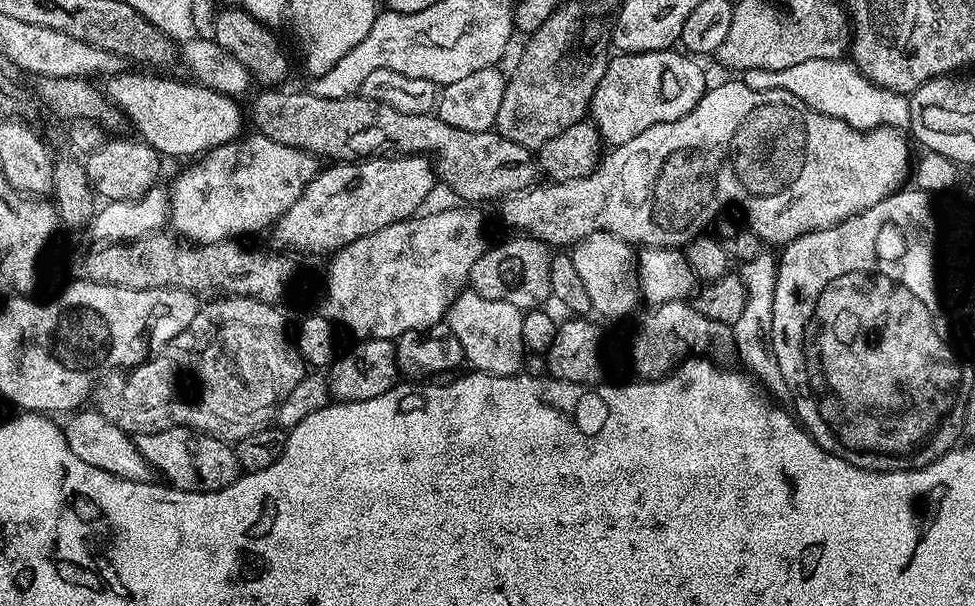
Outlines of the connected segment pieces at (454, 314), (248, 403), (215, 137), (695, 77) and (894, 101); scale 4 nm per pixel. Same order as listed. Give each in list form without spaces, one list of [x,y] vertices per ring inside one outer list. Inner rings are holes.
[[[465,290],[448,307],[446,323],[454,338],[462,342],[467,363],[477,372],[491,376],[515,376],[525,367],[526,347],[522,326],[525,313],[510,302],[498,302],[494,298],[482,298],[482,294]]]
[[[256,300],[248,304],[248,320],[238,314],[236,320],[228,320],[228,328],[212,340],[212,348],[204,352],[204,360],[200,360],[200,380],[204,380],[204,404],[200,404],[200,412],[188,412],[192,420],[196,420],[196,428],[204,424],[204,432],[212,428],[224,428],[224,432],[258,432],[261,428],[271,425],[276,410],[290,390],[302,382],[306,375],[306,365],[290,339],[290,328],[284,325],[284,316],[276,304],[267,304]]]
[[[125,70],[103,81],[102,91],[121,112],[127,123],[136,127],[135,135],[158,150],[161,157],[207,154],[213,148],[229,144],[241,135],[240,127],[246,120],[240,117],[240,108],[231,96],[224,96],[212,88],[204,88],[195,82],[183,84],[171,80],[168,74],[143,76],[143,71]]]
[[[680,50],[625,52],[607,61],[602,78],[592,95],[590,120],[608,146],[628,144],[642,130],[662,122],[678,122],[698,106],[710,81],[700,69],[701,61]]]
[[[847,59],[798,62],[781,72],[763,72],[756,68],[747,73],[746,83],[755,92],[781,88],[806,102],[816,112],[833,116],[853,130],[879,130],[885,126],[904,126],[908,122],[908,96],[886,90],[870,82]]]

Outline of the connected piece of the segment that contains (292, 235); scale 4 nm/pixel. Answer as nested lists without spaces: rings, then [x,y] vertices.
[[[389,154],[360,158],[355,162],[336,162],[328,169],[317,171],[315,178],[302,190],[298,202],[286,210],[274,225],[274,233],[284,244],[293,244],[300,252],[335,253],[336,249],[354,242],[366,234],[374,234],[374,230],[382,230],[382,226],[390,226],[399,220],[411,220],[425,207],[432,187],[437,187],[438,177],[435,167],[427,156],[405,156]]]

